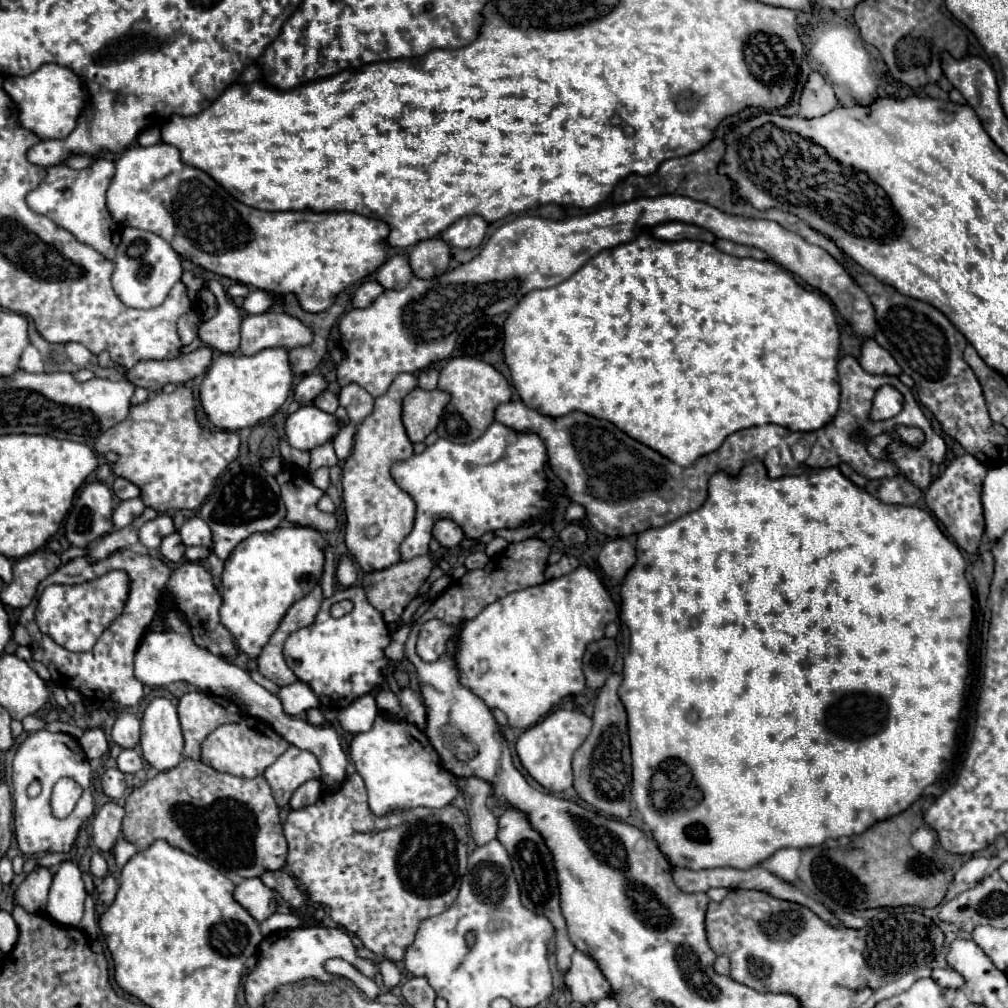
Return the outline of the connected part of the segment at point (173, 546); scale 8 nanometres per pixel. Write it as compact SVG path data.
M175 531L175 533L167 535L167 537L163 539L159 551L161 551L161 555L167 557L169 561L175 561L175 563L181 561L181 559L183 559L183 551L185 551L185 547L183 547L183 543L181 543L179 533Z

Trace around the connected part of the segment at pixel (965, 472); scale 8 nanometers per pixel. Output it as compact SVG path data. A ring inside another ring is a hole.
M965 453L961 457L955 457L925 491L925 501L929 509L945 525L947 533L955 539L955 543L961 549L965 549L969 555L977 551L985 529L983 507L981 507L981 485L985 475L987 475L987 467L977 459L973 459L973 455Z

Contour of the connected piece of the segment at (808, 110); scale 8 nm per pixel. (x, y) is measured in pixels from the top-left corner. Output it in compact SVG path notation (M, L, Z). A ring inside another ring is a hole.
M811 73L807 85L801 93L799 107L801 107L801 117L815 119L815 117L821 117L821 115L837 109L839 101L833 93L833 87L829 83L825 83L825 79L819 73Z

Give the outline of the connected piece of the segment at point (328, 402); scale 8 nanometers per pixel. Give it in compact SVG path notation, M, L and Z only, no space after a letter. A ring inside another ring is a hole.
M323 391L315 397L315 407L319 407L321 411L327 411L327 413L335 413L335 409L339 407L339 401L337 401L337 395L333 395L331 391Z

